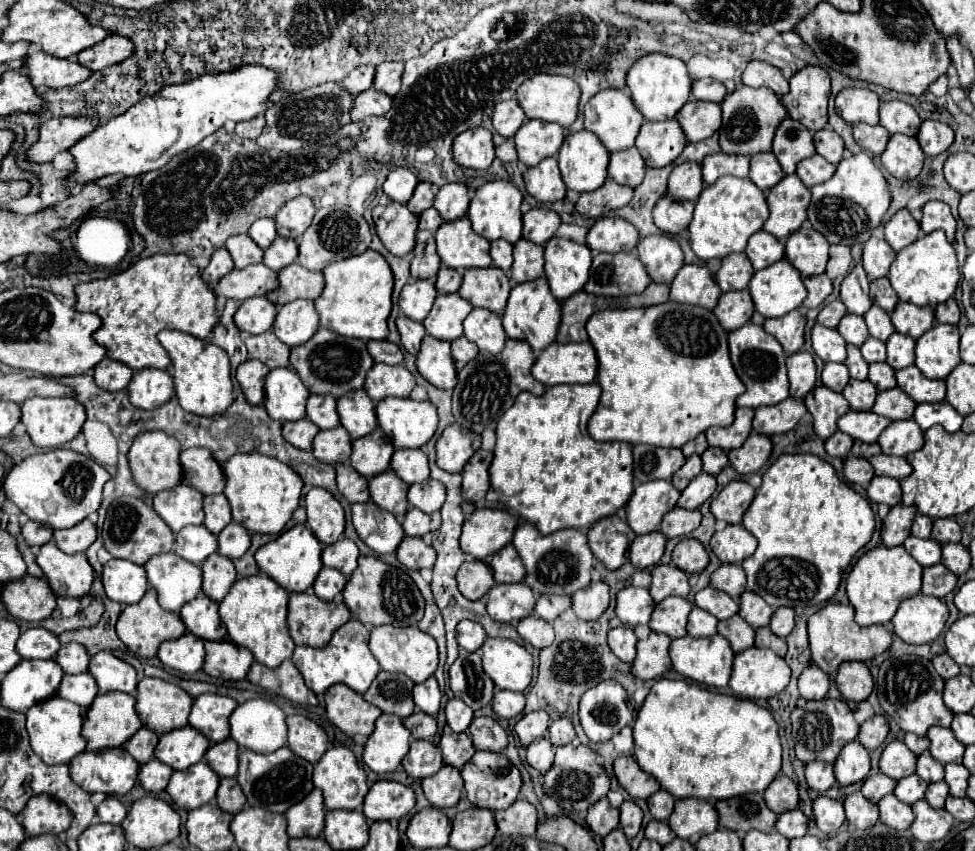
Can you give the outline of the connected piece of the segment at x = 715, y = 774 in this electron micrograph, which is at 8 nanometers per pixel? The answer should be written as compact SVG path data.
M661 679L651 687L635 719L633 737L639 767L653 775L661 787L673 793L677 799L696 797L705 801L719 801L753 791L761 793L771 785L781 769L783 749L779 741L779 725L767 709L749 699L703 689L683 679Z

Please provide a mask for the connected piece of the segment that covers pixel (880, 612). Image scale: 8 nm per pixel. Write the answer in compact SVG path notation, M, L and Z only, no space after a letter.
M875 547L859 557L847 577L847 595L855 607L859 625L885 625L893 619L899 603L921 591L923 567L903 547Z

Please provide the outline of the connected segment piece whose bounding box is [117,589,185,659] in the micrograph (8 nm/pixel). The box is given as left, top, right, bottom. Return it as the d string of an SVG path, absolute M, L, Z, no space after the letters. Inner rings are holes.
M149 589L145 593L145 597L139 603L127 605L117 621L117 635L119 639L139 657L155 657L159 651L159 645L165 641L175 641L185 633L185 623L181 621L179 613L171 613L161 609L159 601L157 601L157 591Z

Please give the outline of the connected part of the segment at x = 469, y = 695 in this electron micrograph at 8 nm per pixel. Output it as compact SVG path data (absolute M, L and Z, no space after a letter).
M459 649L459 657L449 669L449 683L455 697L465 701L473 711L485 707L493 699L493 681L481 667L481 655Z

